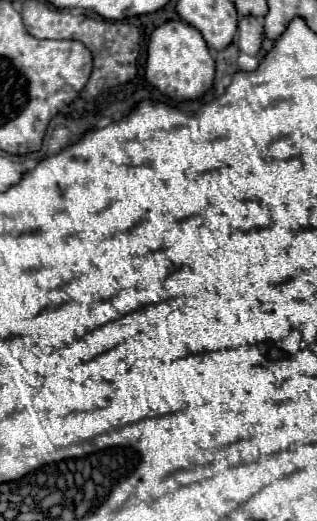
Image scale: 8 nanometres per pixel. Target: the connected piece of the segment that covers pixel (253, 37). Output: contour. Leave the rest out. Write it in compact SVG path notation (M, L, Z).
M240 18L238 20L238 40L236 46L248 56L256 56L262 46L262 20L260 18Z

